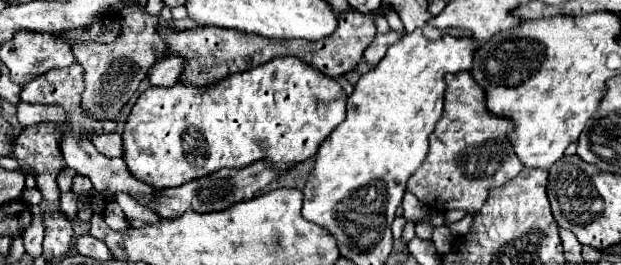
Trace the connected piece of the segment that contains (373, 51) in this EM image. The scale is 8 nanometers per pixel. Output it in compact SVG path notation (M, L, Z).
M389 31L387 35L377 35L375 39L373 39L373 43L365 49L365 61L369 63L369 65L377 65L383 57L385 57L385 53L387 53L387 49L395 43L395 41L399 41L401 39L401 35L397 35L395 31Z

